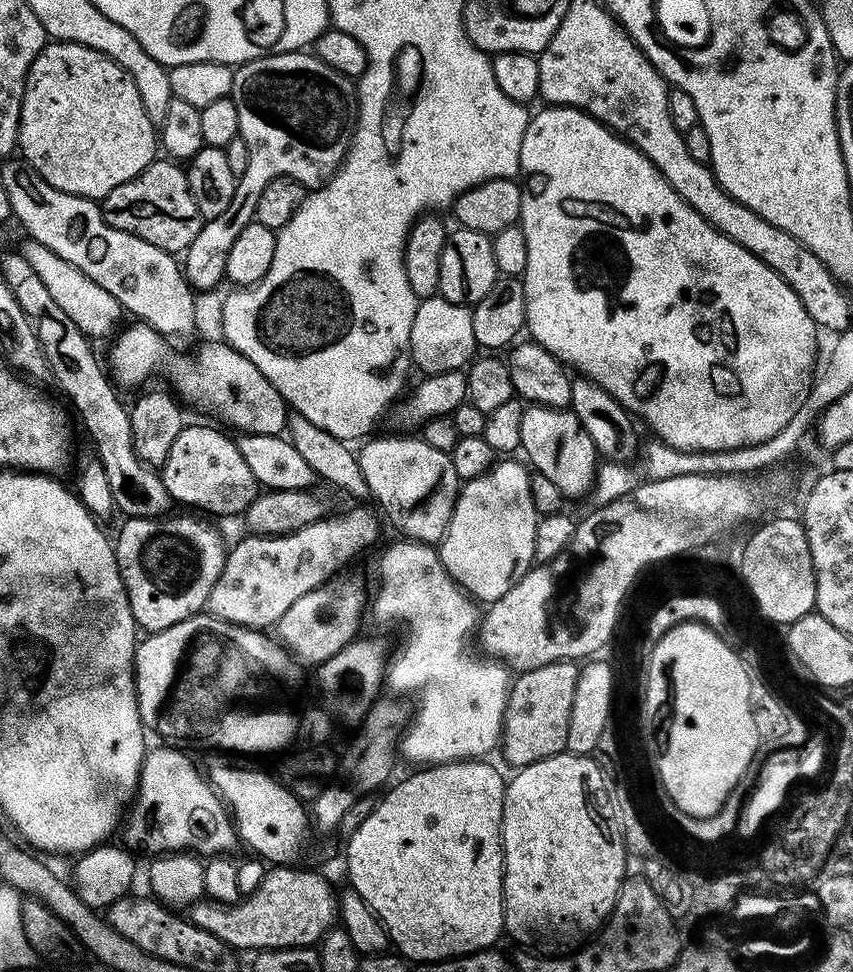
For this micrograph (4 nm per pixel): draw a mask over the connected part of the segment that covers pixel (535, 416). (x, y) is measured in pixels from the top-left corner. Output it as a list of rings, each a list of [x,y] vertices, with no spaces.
[[[528,404],[522,414],[522,442],[520,452],[532,459],[531,467],[546,474],[564,497],[587,497],[593,490],[598,467],[598,453],[594,438],[586,434],[586,426],[568,408],[551,408]]]

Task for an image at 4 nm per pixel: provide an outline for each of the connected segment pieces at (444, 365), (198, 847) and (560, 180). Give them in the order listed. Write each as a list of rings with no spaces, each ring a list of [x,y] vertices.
[[[439,294],[421,299],[416,306],[414,326],[410,326],[408,350],[411,363],[415,367],[417,364],[422,370],[421,373],[435,374],[438,372],[454,372],[463,369],[473,359],[474,353],[477,351],[471,307],[450,302],[445,296]]]
[[[164,746],[168,748],[152,748],[149,747],[144,753],[144,765],[140,768],[140,787],[138,789],[138,801],[140,800],[140,844],[146,851],[151,854],[180,854],[185,850],[191,850],[193,853],[199,854],[204,858],[211,858],[221,854],[231,853],[231,848],[238,844],[236,835],[236,825],[230,815],[229,809],[226,807],[220,795],[216,793],[215,788],[208,783],[207,775],[203,771],[196,769],[196,764],[184,752],[176,746]]]
[[[544,106],[541,109],[541,112],[537,116],[535,113],[529,119],[526,126],[526,134],[522,134],[522,150],[520,151],[522,210],[520,211],[518,227],[526,234],[526,270],[522,279],[524,281],[524,289],[526,290],[527,335],[535,340],[536,343],[541,344],[546,350],[550,350],[550,354],[557,356],[561,364],[572,370],[577,368],[580,371],[577,373],[581,377],[593,380],[595,384],[602,386],[602,390],[610,393],[621,406],[628,409],[633,417],[639,418],[641,416],[656,431],[654,436],[657,441],[664,441],[665,444],[676,448],[678,451],[726,451],[730,448],[764,443],[768,439],[774,438],[807,401],[807,396],[811,392],[813,372],[815,370],[817,327],[815,322],[810,318],[810,314],[806,314],[806,306],[802,306],[802,302],[798,298],[796,291],[774,269],[766,266],[764,260],[759,260],[754,254],[750,254],[750,250],[746,250],[738,242],[726,238],[726,234],[722,234],[710,222],[706,222],[702,218],[702,214],[695,212],[674,190],[674,186],[670,186],[670,182],[666,182],[666,178],[662,178],[662,174],[654,166],[654,162],[650,162],[650,158],[646,158],[646,154],[639,152],[629,140],[625,140],[623,136],[613,132],[611,128],[607,128],[602,122],[598,122],[590,114],[583,112],[581,108]]]

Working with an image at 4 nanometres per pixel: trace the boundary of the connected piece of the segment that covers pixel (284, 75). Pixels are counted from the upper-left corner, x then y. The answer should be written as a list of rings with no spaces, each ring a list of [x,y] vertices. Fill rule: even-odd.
[[[301,50],[299,52],[277,52],[275,56],[263,56],[257,60],[250,60],[246,64],[241,64],[232,73],[232,101],[234,106],[238,106],[238,126],[240,127],[239,139],[246,142],[246,150],[250,150],[250,162],[246,162],[246,174],[242,174],[236,182],[236,189],[234,190],[234,199],[230,201],[230,205],[226,208],[225,213],[218,214],[217,218],[207,220],[204,223],[202,230],[199,231],[197,238],[188,247],[188,251],[184,254],[184,273],[189,285],[195,289],[208,290],[214,287],[220,280],[225,279],[226,258],[229,257],[229,252],[234,244],[234,240],[238,238],[242,230],[246,226],[255,221],[256,210],[258,206],[258,198],[262,194],[262,190],[266,190],[266,182],[270,182],[279,176],[286,178],[294,178],[306,190],[315,190],[321,188],[323,184],[328,183],[329,180],[335,176],[340,169],[340,163],[344,161],[344,155],[348,153],[348,147],[352,145],[352,135],[356,133],[356,122],[358,119],[358,84],[355,79],[340,73],[332,66],[328,66],[326,62],[308,50]]]

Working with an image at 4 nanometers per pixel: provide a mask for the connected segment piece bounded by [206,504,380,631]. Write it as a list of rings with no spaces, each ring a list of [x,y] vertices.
[[[356,504],[337,517],[325,516],[289,535],[244,535],[225,555],[223,572],[206,605],[209,613],[251,630],[263,631],[277,625],[296,599],[335,577],[338,570],[379,538],[377,511],[362,505],[366,504]]]

